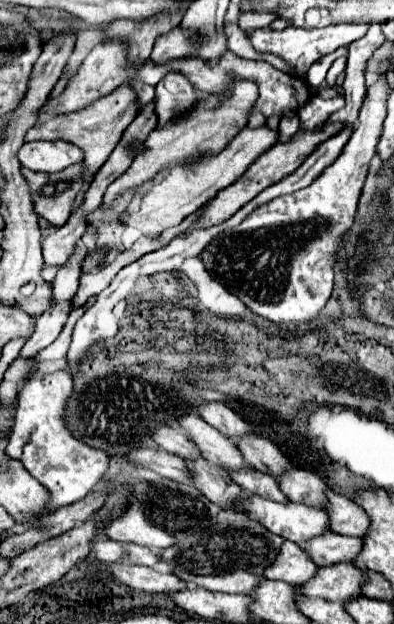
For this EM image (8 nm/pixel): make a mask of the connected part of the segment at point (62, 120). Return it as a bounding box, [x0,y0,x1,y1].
[25,85,137,181]

